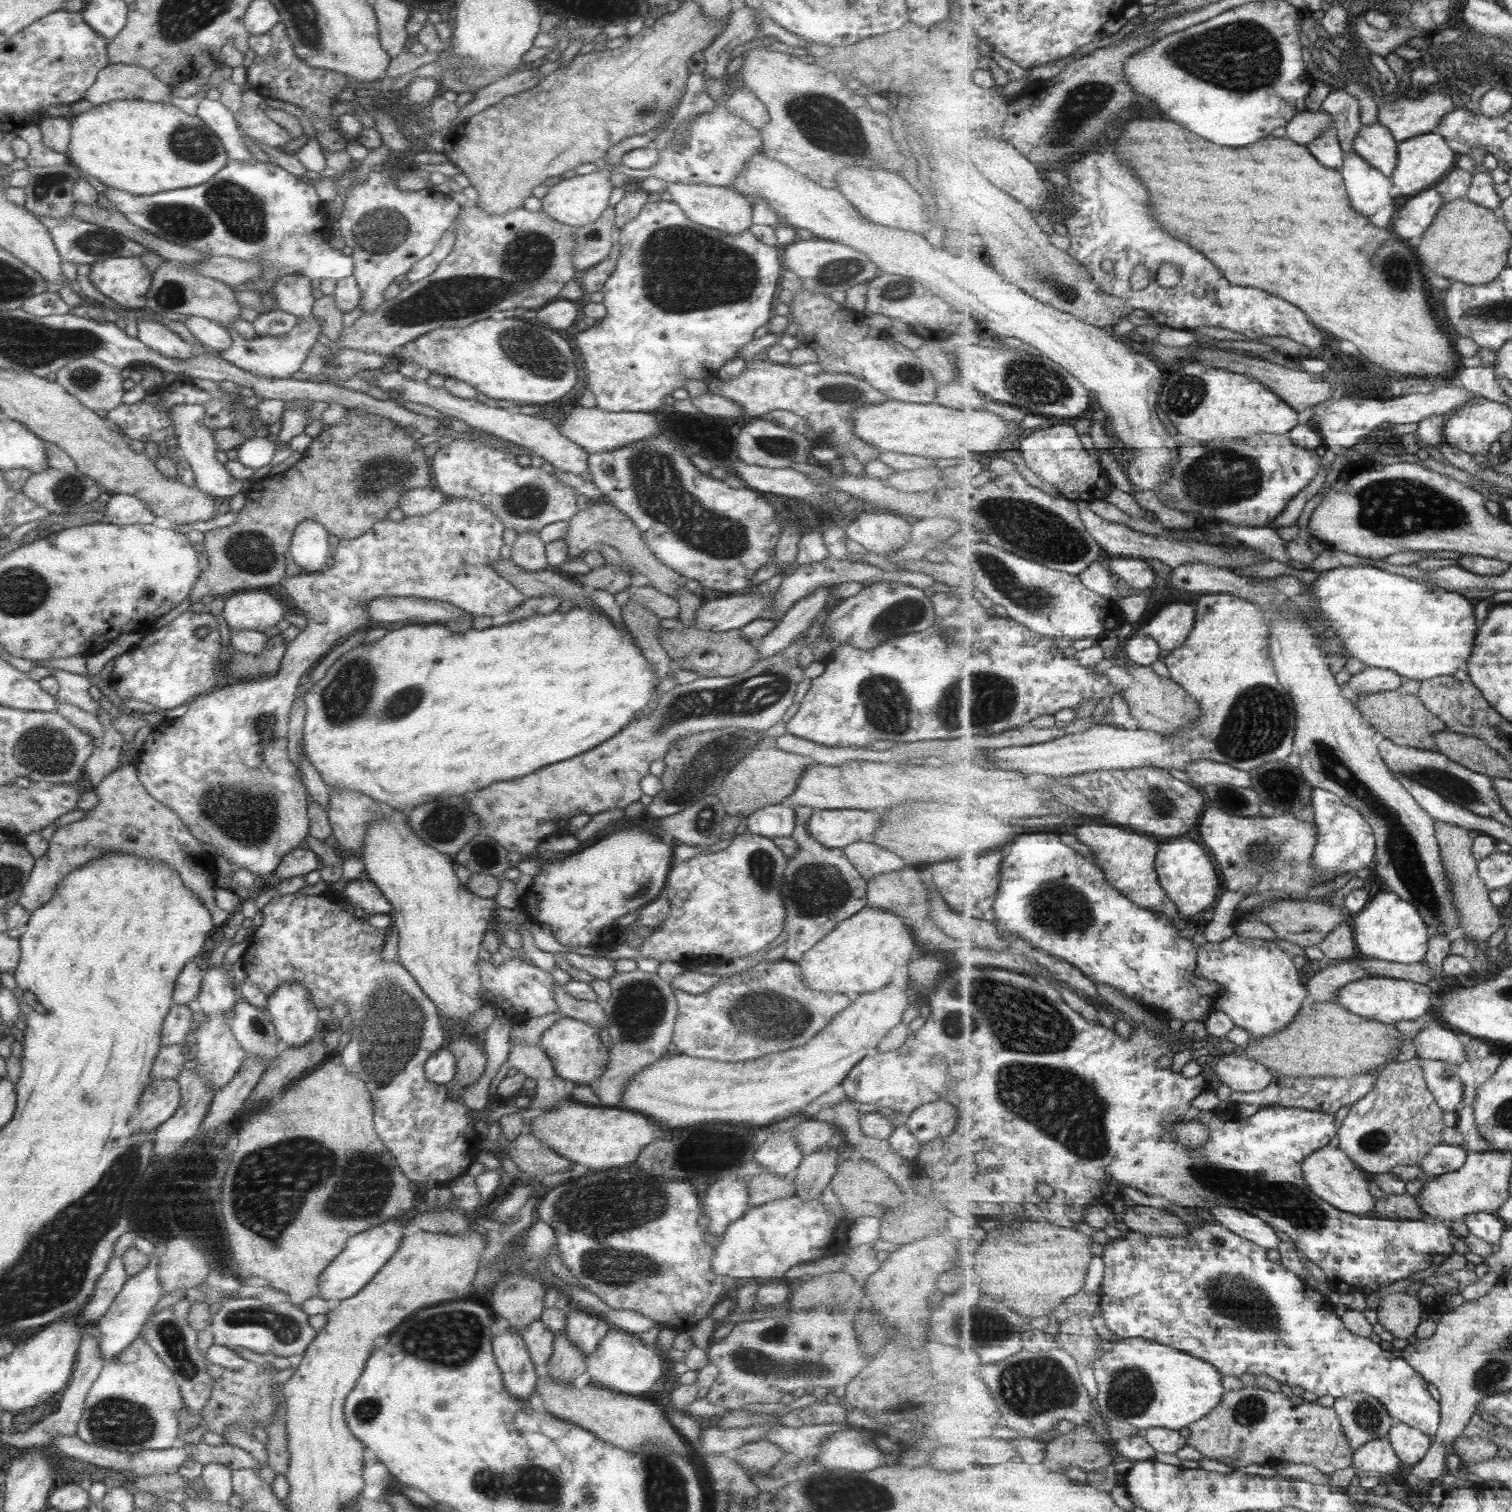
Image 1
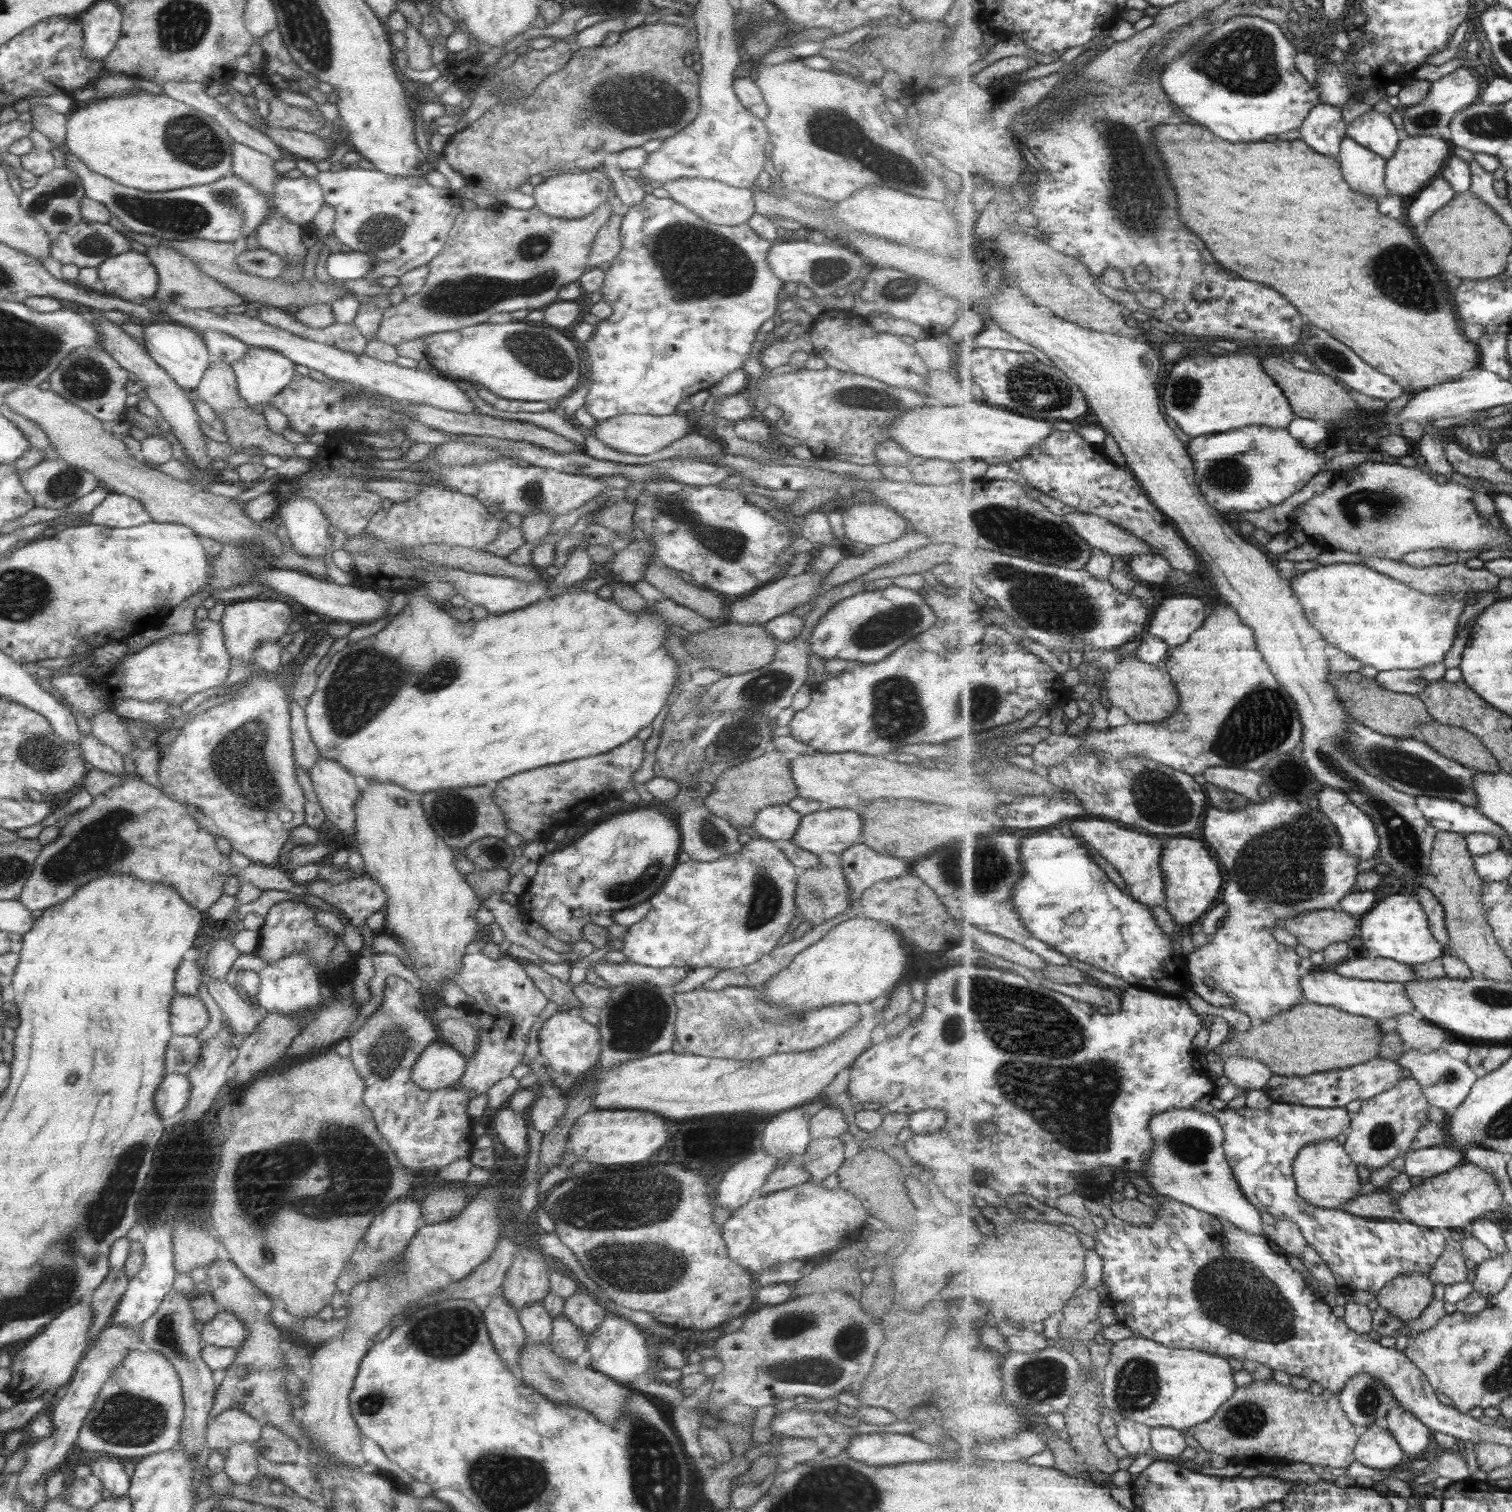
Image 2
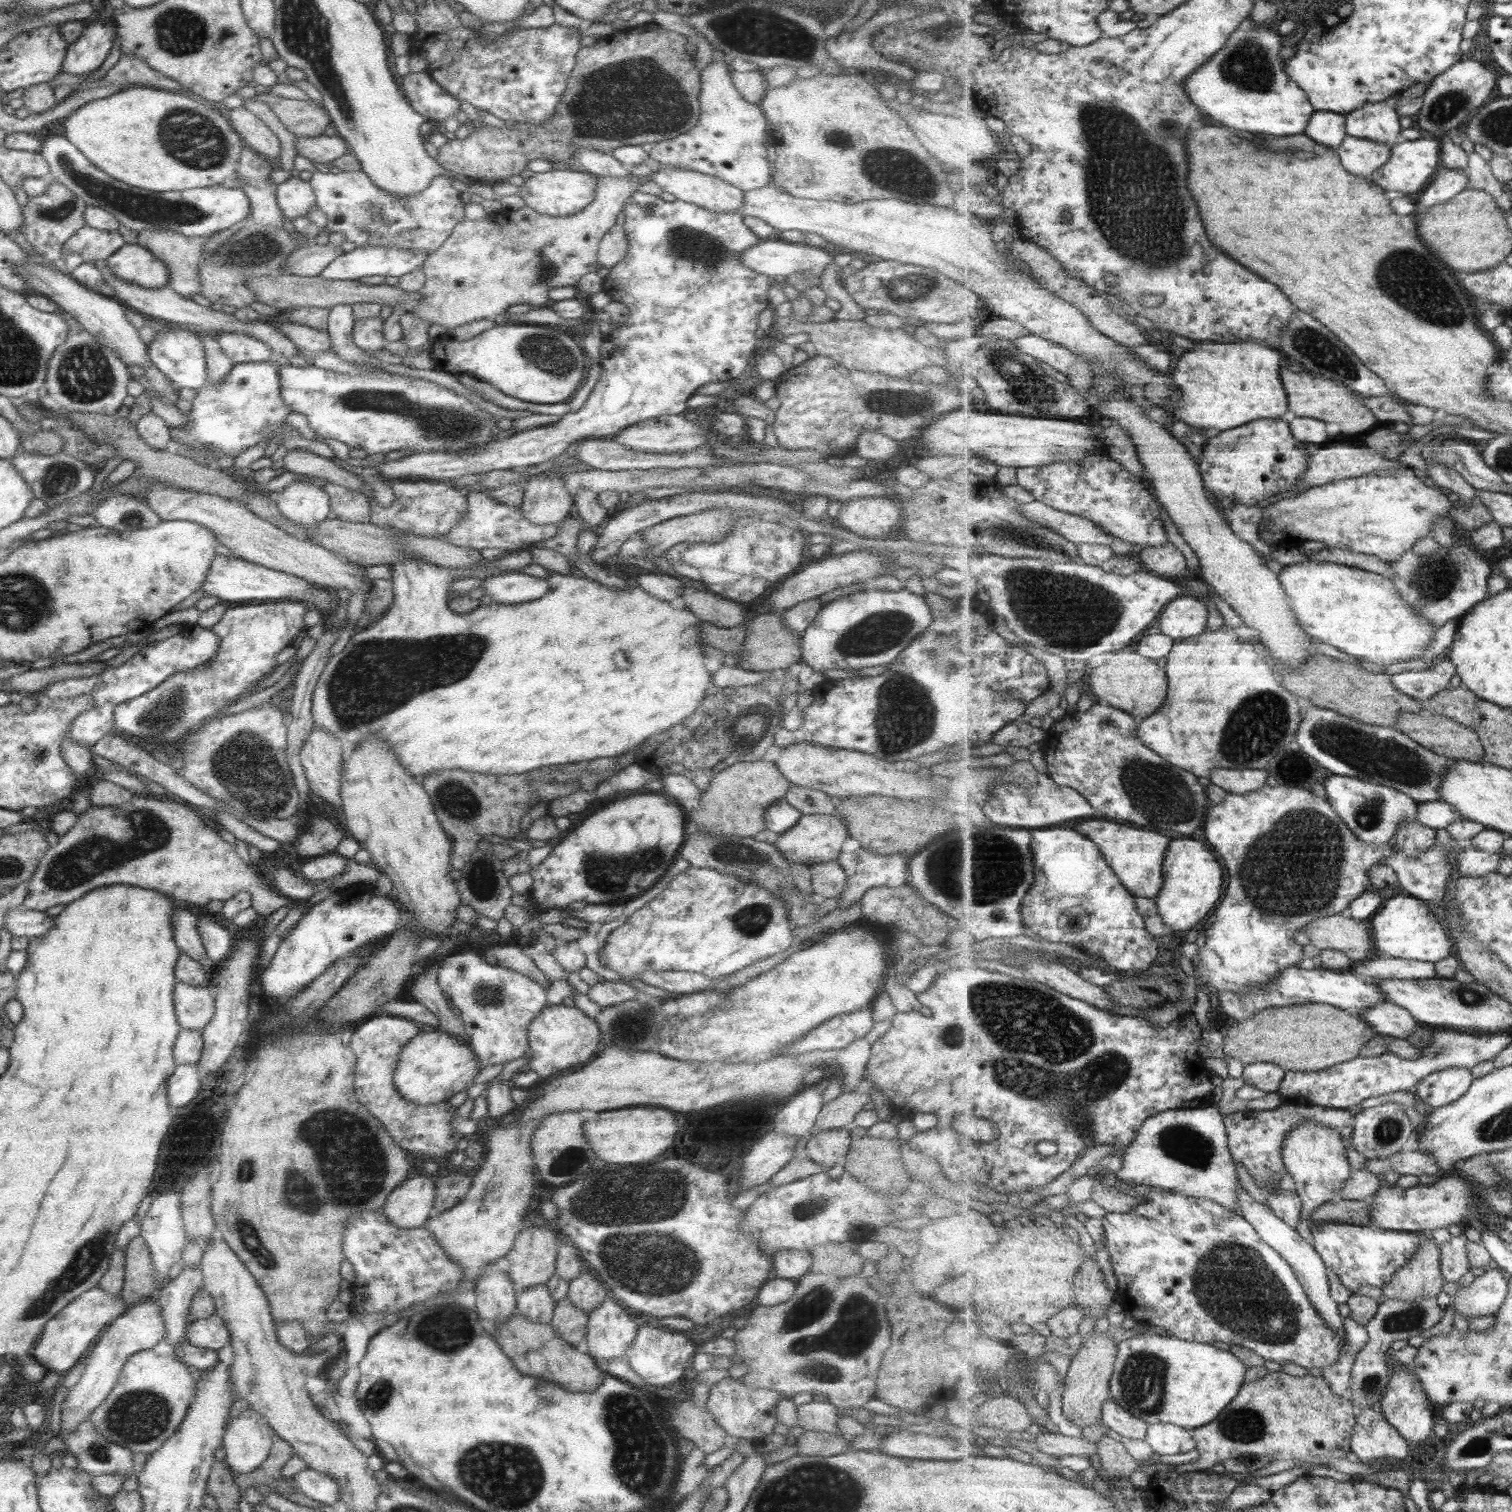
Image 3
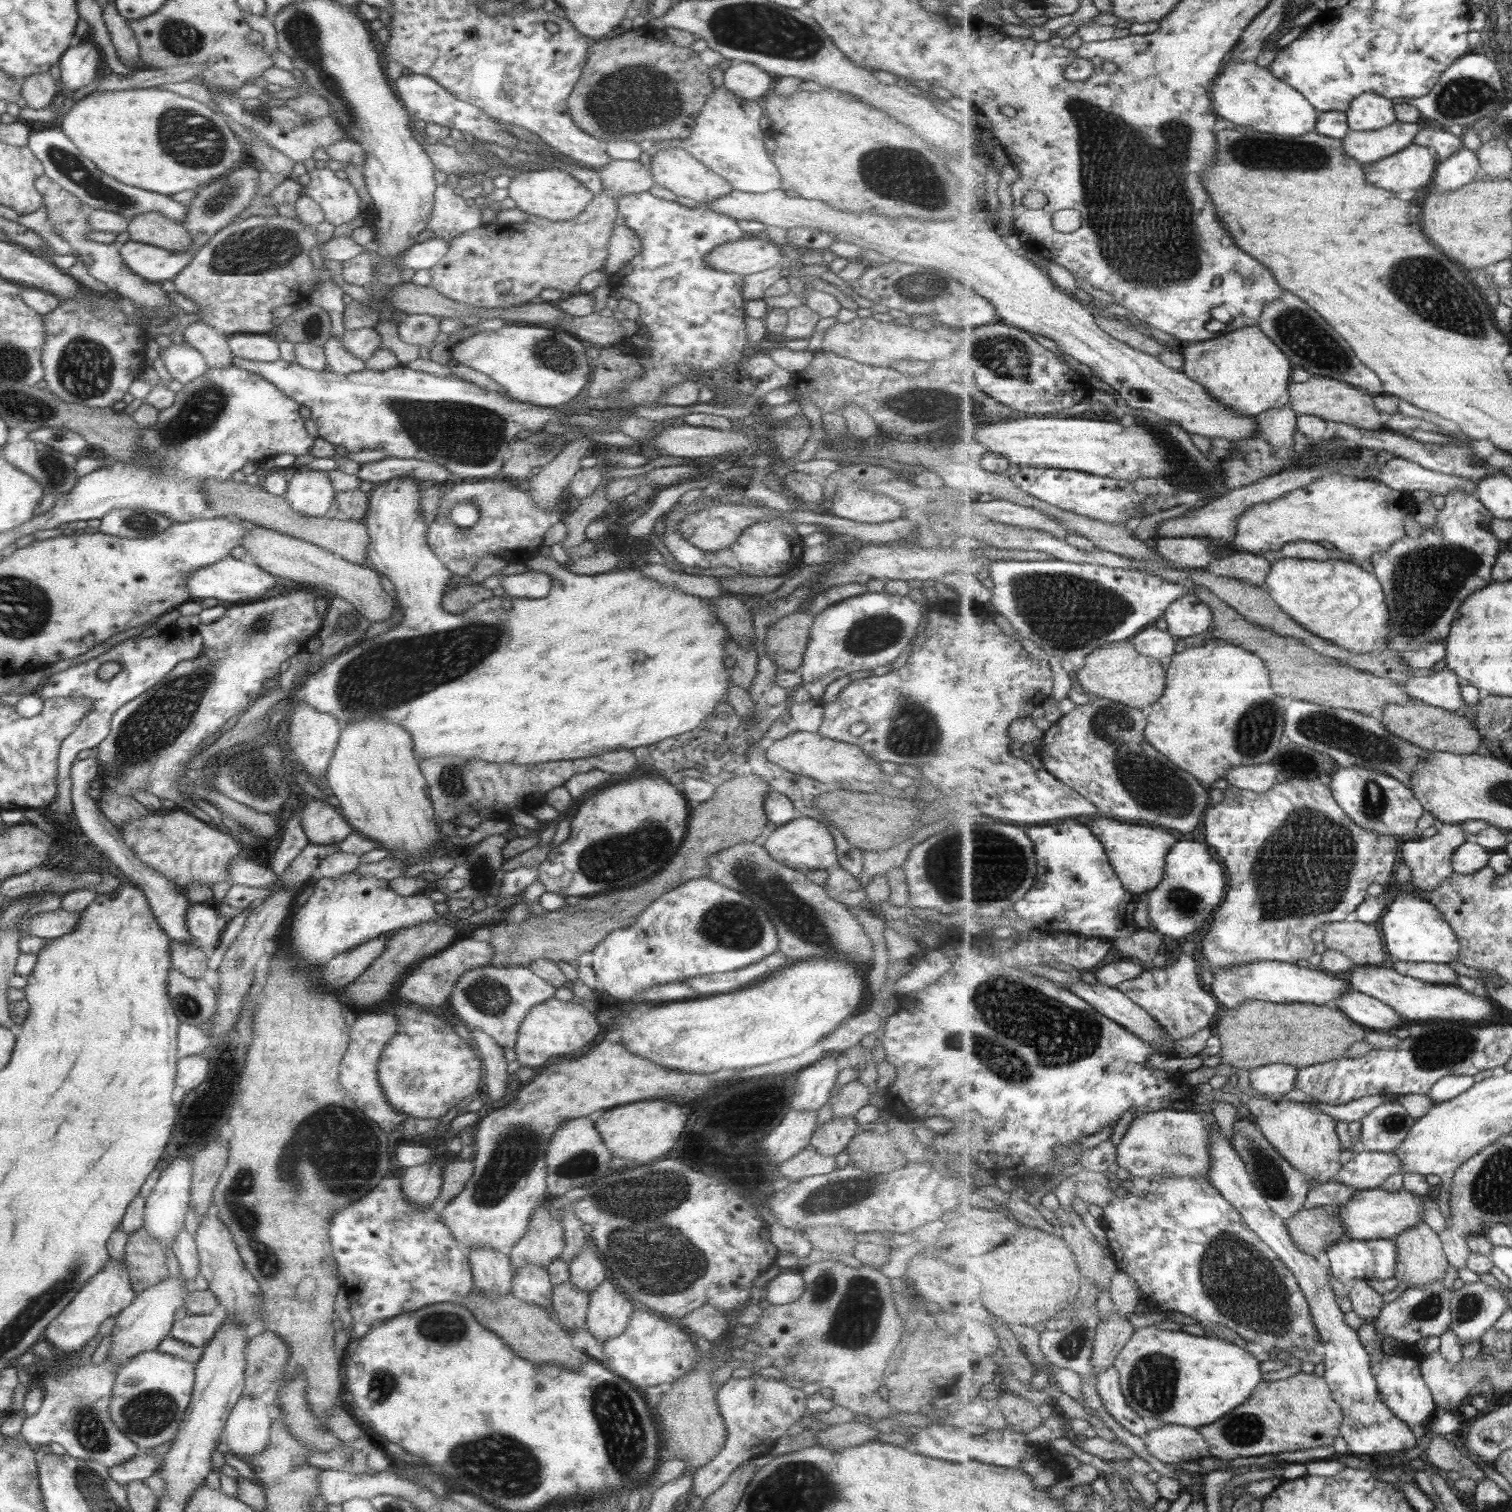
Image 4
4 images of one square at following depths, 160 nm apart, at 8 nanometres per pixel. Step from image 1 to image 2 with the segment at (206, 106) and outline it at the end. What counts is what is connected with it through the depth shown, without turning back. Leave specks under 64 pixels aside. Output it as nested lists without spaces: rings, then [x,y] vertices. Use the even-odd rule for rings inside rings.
[[[233,141],[230,151],[232,174],[244,183],[259,189],[265,196],[270,195],[271,187],[279,177],[272,169],[272,158]]]

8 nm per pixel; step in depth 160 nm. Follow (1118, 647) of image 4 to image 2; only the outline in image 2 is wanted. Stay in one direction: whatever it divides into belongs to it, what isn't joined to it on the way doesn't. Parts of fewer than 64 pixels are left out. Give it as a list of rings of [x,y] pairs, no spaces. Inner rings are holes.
[[[1135,652],[1123,657],[1127,660],[1121,660],[1119,668],[1109,672],[1102,681],[1112,705],[1122,709],[1133,723],[1158,723],[1173,716],[1180,705],[1180,694],[1167,669],[1147,664]]]

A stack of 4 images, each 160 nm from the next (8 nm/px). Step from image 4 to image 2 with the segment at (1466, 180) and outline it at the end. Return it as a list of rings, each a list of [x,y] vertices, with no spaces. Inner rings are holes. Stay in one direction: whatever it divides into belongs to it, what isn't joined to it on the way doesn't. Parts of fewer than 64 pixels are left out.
[[[1436,177],[1432,180],[1431,186],[1424,188],[1417,196],[1417,200],[1407,207],[1409,224],[1413,224],[1414,228],[1417,224],[1428,221],[1438,209],[1449,204],[1457,195],[1446,178]]]

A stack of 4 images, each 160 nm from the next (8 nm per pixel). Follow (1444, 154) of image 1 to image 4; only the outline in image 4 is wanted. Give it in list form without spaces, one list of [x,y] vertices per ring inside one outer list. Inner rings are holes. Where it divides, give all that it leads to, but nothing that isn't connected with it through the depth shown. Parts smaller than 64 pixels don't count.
[[[1413,143],[1393,156],[1383,160],[1363,164],[1367,180],[1379,188],[1387,188],[1391,192],[1403,192],[1406,189],[1417,190],[1433,182],[1436,173],[1436,154],[1431,149]]]

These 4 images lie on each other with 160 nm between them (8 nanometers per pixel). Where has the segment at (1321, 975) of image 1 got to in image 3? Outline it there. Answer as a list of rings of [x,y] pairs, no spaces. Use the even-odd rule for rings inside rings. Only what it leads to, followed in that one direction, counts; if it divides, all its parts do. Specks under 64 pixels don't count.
[[[1391,956],[1376,957],[1375,960],[1363,960],[1355,964],[1353,968],[1355,974],[1371,980],[1374,978],[1393,978],[1393,979],[1420,979],[1437,977],[1434,963],[1405,960],[1393,958]]]

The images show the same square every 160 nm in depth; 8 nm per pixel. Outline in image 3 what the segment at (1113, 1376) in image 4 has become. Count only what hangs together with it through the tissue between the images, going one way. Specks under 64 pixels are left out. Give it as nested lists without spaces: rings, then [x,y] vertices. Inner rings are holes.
[[[1112,1398],[1103,1405],[1101,1421],[1107,1428],[1131,1440],[1145,1439],[1150,1426],[1146,1421],[1133,1416],[1131,1412],[1119,1406]]]

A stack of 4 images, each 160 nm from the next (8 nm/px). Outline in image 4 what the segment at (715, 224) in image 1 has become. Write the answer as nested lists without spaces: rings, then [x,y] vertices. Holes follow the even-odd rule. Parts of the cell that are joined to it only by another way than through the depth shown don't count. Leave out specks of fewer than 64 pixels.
[[[665,148],[659,150],[650,159],[650,173],[653,182],[665,190],[669,190],[675,196],[691,198],[696,206],[703,206],[716,198],[721,198],[732,191],[729,183],[705,168],[698,160],[691,158],[682,148]]]

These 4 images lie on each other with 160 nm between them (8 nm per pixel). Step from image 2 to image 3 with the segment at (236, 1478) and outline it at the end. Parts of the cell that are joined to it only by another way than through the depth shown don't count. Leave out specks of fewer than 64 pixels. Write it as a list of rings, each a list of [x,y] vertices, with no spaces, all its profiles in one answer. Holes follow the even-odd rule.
[[[243,1410],[226,1423],[220,1447],[224,1450],[224,1463],[233,1475],[249,1474],[267,1456],[272,1430],[255,1411]]]

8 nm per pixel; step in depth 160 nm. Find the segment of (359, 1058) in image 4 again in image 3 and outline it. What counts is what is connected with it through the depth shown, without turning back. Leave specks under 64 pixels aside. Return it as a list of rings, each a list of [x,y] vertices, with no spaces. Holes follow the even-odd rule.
[[[391,1015],[370,1016],[367,1021],[362,1023],[352,1032],[348,1047],[355,1057],[355,1068],[353,1068],[353,1092],[355,1098],[367,1108],[367,1112],[379,1121],[383,1130],[391,1137],[401,1150],[409,1154],[410,1159],[416,1156],[425,1158],[430,1162],[437,1162],[448,1159],[451,1153],[455,1152],[455,1144],[462,1138],[462,1134],[454,1131],[449,1122],[451,1116],[455,1114],[455,1109],[449,1106],[447,1100],[439,1101],[430,1105],[418,1105],[405,1100],[394,1087],[391,1077],[395,1071],[395,1065],[399,1058],[400,1049],[407,1044],[411,1037],[419,1032],[417,1024],[401,1017]]]

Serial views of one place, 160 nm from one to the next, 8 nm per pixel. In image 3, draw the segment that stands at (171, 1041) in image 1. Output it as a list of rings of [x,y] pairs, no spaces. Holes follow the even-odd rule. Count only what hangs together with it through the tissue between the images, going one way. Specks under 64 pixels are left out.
[[[176,982],[172,990],[172,1001],[180,1029],[200,1031],[214,1013],[211,986],[189,986],[184,982]]]

